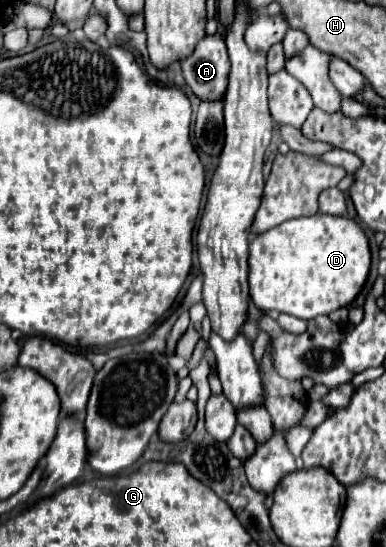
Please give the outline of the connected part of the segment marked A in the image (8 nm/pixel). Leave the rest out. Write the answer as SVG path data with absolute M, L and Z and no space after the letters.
M223 34L203 36L193 54L181 62L183 78L187 86L201 100L217 100L225 96L229 58Z

